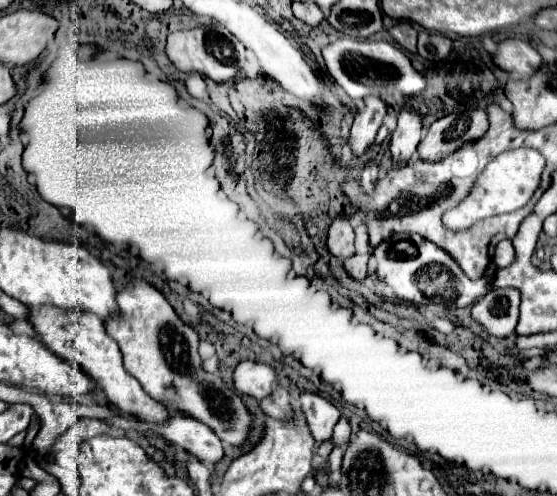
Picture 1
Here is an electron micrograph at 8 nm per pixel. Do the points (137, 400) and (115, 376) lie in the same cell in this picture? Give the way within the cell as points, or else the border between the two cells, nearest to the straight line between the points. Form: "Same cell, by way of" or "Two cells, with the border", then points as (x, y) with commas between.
Same cell, by way of (132, 384)

